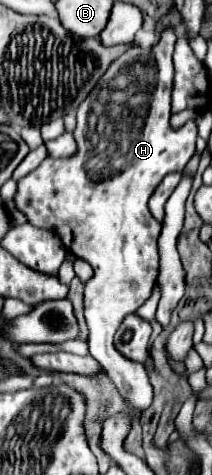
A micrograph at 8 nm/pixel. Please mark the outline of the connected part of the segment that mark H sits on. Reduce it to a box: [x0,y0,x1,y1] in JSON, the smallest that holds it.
[16,26,196,410]

